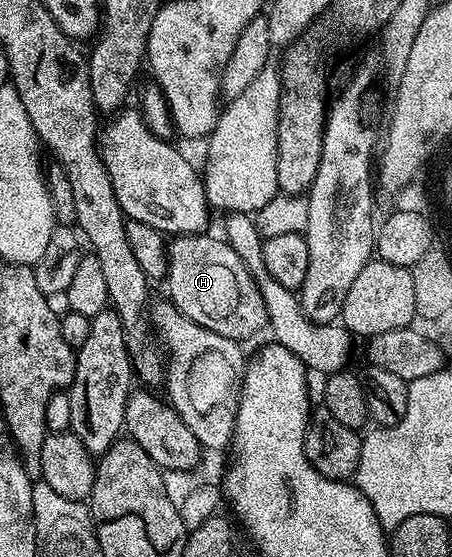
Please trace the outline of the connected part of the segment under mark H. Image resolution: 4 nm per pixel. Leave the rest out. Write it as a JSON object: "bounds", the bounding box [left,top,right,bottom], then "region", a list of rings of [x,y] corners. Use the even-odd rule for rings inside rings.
{"bounds":[165,235,268,342],"region":[[[211,235],[175,236],[168,243],[165,281],[171,295],[168,297],[185,318],[213,330],[213,334],[244,342],[268,327],[265,298],[261,298],[261,290],[237,250],[229,247],[226,239]]]}

